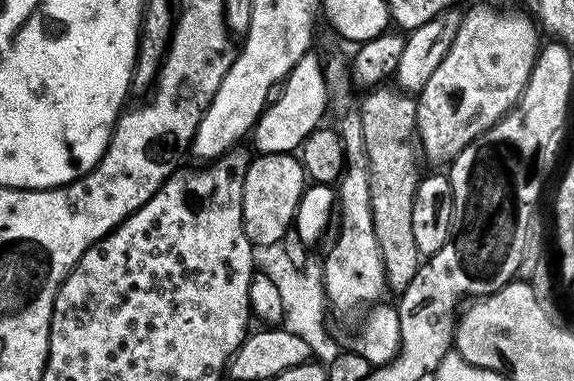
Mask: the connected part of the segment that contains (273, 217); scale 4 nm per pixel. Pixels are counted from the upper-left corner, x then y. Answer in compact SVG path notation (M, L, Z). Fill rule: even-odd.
M290 153L287 155L262 155L258 154L256 158L252 160L247 169L247 177L243 181L243 221L245 222L245 232L250 241L253 242L257 247L271 245L272 243L280 243L286 237L285 234L290 234L291 228L294 226L295 220L297 218L297 206L301 200L301 194L305 191L307 186L307 176L305 173L305 168L301 165L301 160L296 154Z

